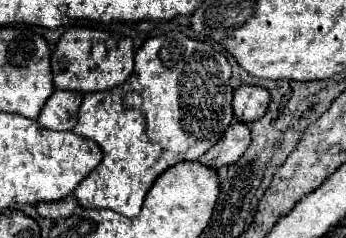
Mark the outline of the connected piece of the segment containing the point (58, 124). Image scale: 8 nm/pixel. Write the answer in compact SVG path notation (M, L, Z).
M56 89L42 107L38 123L52 131L70 131L76 125L82 99L84 93Z

